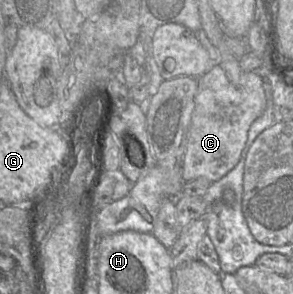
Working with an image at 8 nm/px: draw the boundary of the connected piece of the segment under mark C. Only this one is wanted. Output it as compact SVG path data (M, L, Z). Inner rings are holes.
M213 65L196 78L198 88L195 107L191 116L183 162L183 177L186 182L207 180L211 183L221 180L246 156L248 131L252 123L264 111L265 84L257 74L242 70L244 86L232 84L227 74L218 65Z

